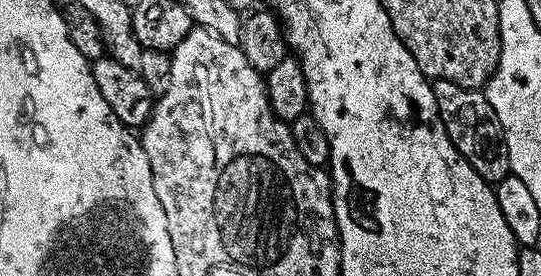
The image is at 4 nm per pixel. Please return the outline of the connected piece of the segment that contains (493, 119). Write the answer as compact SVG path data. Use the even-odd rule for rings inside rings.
M438 79L432 83L432 93L442 125L458 153L482 178L493 185L500 183L508 174L508 154L504 142L504 130L498 117L490 109L490 101L483 90L463 87L454 81Z

